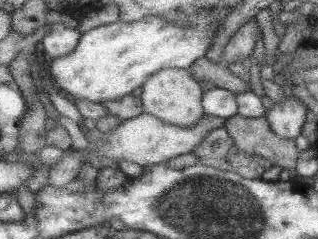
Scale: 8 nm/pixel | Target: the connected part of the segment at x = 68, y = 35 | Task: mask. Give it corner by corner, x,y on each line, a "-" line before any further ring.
47,22
49,32
41,40
41,51
45,59
61,58
73,52
73,48
79,44
79,32
73,28
65,28
60,22

